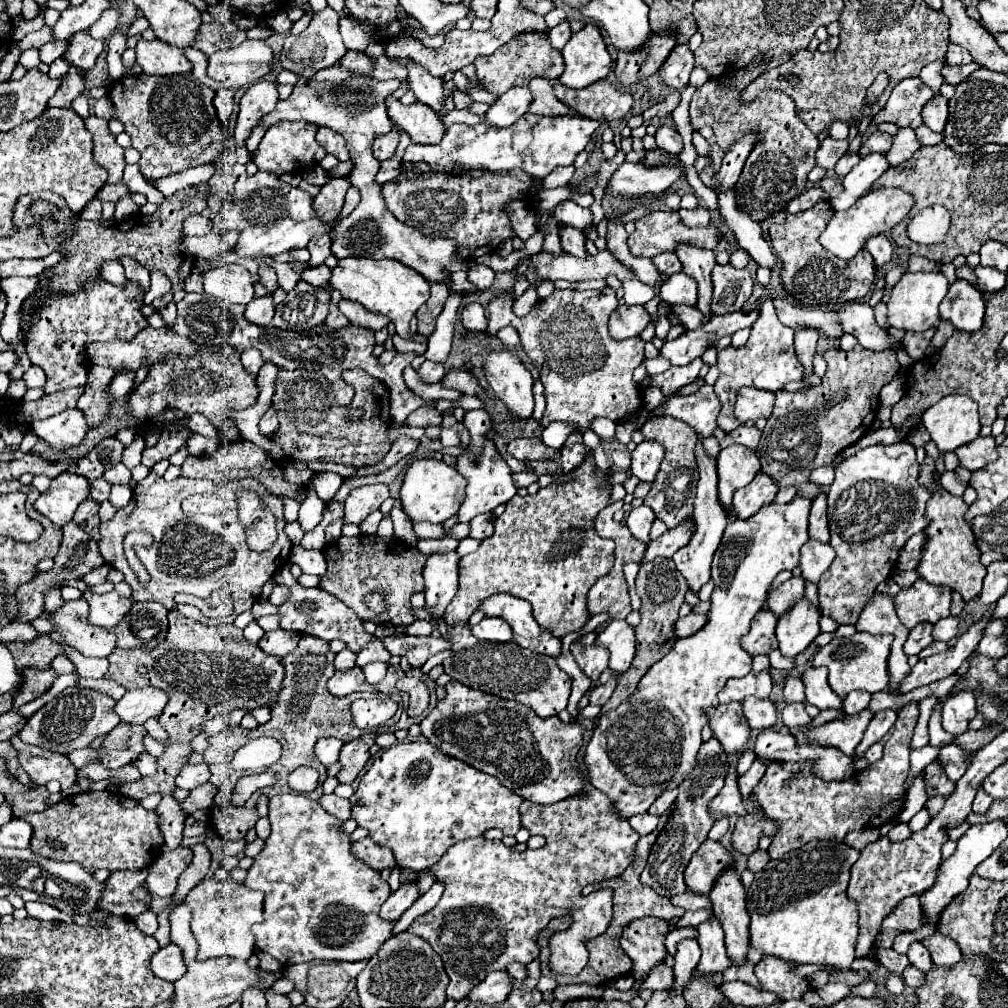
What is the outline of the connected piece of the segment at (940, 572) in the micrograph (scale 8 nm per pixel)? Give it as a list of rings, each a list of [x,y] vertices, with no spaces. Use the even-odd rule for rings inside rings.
[[[925,455],[925,461],[921,463],[921,477],[919,483],[931,493],[931,499],[927,501],[925,517],[929,519],[929,525],[925,527],[925,541],[921,549],[921,561],[917,565],[919,577],[927,579],[933,585],[947,585],[963,595],[965,601],[973,599],[981,591],[981,583],[985,577],[985,567],[979,561],[979,549],[975,547],[975,537],[971,531],[971,525],[965,521],[967,503],[963,497],[955,497],[949,491],[945,491],[939,483],[935,483],[935,461]]]

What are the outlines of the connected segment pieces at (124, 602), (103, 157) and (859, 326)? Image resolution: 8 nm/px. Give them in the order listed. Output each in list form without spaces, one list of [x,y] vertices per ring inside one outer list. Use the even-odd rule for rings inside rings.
[[[117,591],[105,593],[105,595],[85,595],[89,601],[89,621],[93,625],[111,629],[115,627],[131,609],[133,601],[127,597],[121,597]]]
[[[91,115],[85,121],[87,129],[93,133],[93,159],[97,165],[105,167],[109,177],[107,177],[107,185],[111,183],[119,183],[123,177],[123,169],[125,169],[125,161],[123,161],[123,147],[117,145],[115,135],[109,131],[107,121],[99,119],[95,115]]]
[[[851,301],[851,303],[843,305],[839,309],[839,321],[843,325],[843,331],[845,333],[853,333],[859,339],[859,345],[863,345],[865,349],[871,349],[871,351],[889,351],[889,349],[899,351],[899,349],[903,349],[901,341],[893,341],[893,337],[875,323],[873,309],[865,301]]]

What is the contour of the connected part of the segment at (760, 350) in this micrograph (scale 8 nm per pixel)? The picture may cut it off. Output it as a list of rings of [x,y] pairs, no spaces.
[[[765,301],[761,307],[761,313],[759,313],[759,319],[751,327],[749,341],[741,349],[727,347],[719,353],[717,367],[719,367],[721,375],[715,383],[715,393],[721,401],[721,411],[717,415],[717,423],[725,433],[729,433],[741,425],[733,415],[733,407],[735,407],[735,395],[743,385],[755,387],[755,389],[765,389],[765,391],[777,391],[789,381],[801,381],[803,365],[797,361],[793,337],[795,337],[795,331],[791,327],[785,327],[779,321],[773,301]]]

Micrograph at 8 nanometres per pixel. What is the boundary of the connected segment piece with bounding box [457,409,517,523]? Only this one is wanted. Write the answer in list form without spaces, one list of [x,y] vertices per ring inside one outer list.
[[[473,409],[465,413],[463,425],[469,429],[471,433],[471,443],[467,445],[467,449],[457,457],[457,471],[467,479],[467,487],[465,487],[465,499],[459,507],[459,523],[471,521],[475,515],[479,513],[489,513],[495,507],[507,503],[515,493],[517,493],[517,485],[513,479],[513,471],[507,465],[507,461],[503,459],[503,455],[499,453],[495,441],[489,437],[489,431],[495,429],[495,421],[491,419],[491,415],[485,409]]]

